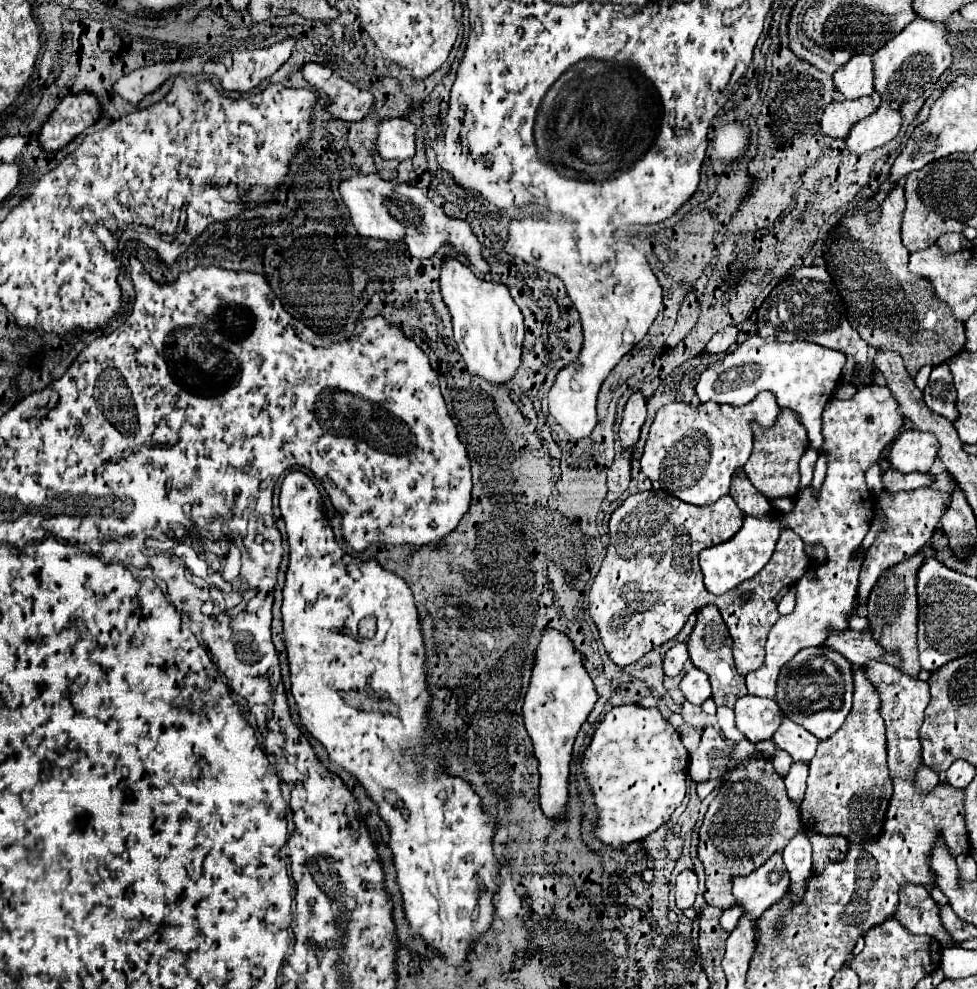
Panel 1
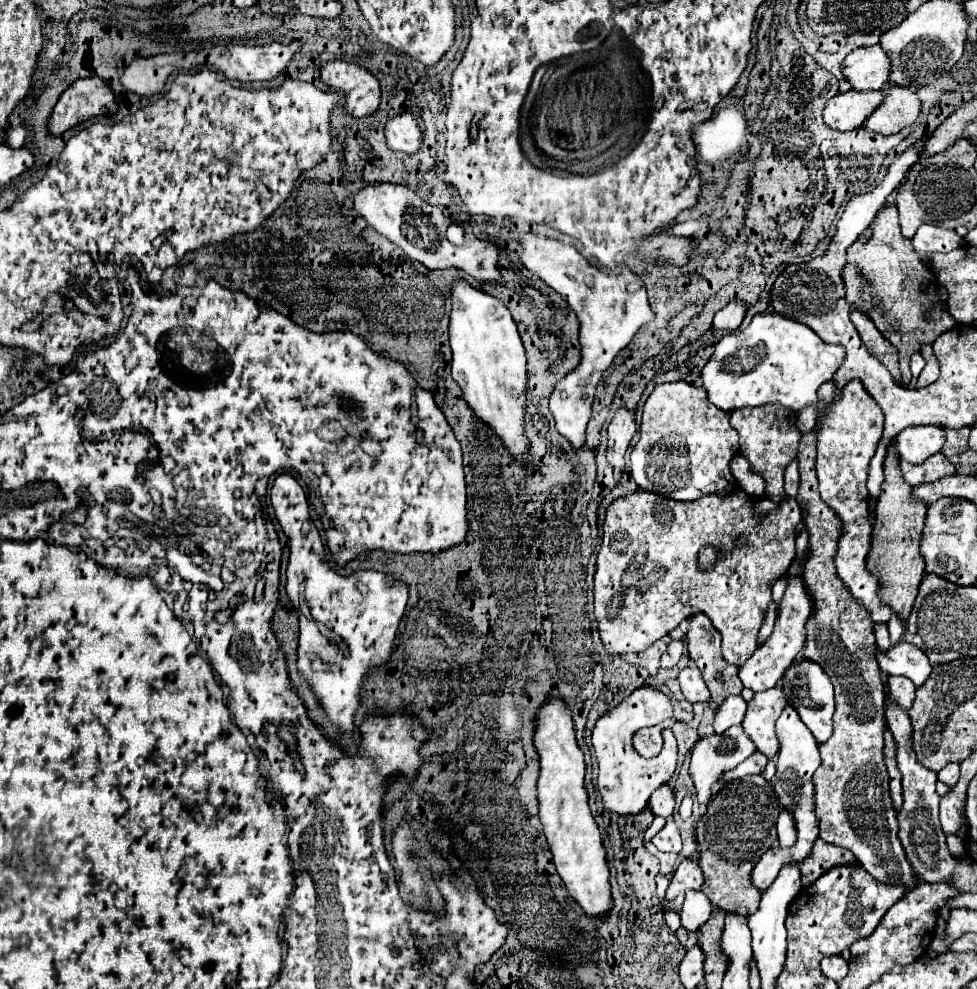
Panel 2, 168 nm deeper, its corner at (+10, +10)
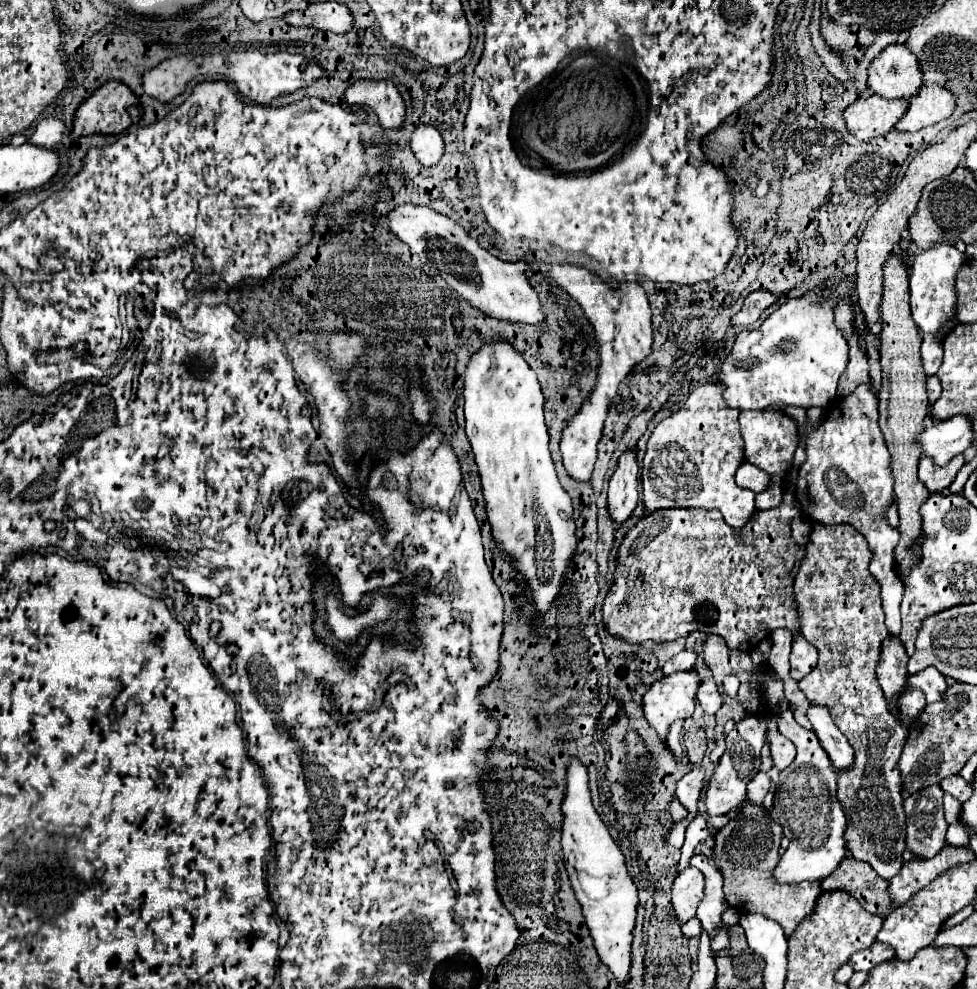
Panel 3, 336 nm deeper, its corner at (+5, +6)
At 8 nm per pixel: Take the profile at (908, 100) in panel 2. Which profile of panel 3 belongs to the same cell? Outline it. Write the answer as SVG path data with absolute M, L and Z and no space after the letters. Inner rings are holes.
M938 84L922 86L920 94L910 98L908 110L904 118L900 118L900 122L896 124L896 130L898 132L918 132L926 126L946 120L952 114L954 106L956 106L956 100L946 88Z

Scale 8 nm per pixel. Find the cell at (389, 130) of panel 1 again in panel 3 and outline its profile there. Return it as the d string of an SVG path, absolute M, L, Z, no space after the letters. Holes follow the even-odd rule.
M418 124L414 128L410 148L422 166L434 166L444 152L440 132L434 126L426 126L426 124Z

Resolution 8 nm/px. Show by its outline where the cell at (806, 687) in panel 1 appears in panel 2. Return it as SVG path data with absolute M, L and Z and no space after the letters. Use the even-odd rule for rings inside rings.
M795 660L783 674L783 684L785 684L785 692L787 698L791 694L791 702L793 708L797 710L797 714L801 716L801 720L807 724L807 728L813 732L813 736L817 738L819 744L827 742L833 734L833 686L827 678L827 674L823 674L823 670L819 666L815 666L813 662L801 662Z

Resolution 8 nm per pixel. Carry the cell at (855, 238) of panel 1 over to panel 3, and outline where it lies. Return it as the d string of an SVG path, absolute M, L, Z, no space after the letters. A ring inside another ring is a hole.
M892 252L888 262L884 264L884 294L882 294L882 334L880 334L880 356L882 356L882 390L880 398L880 428L886 438L886 446L890 450L892 462L892 478L894 478L894 496L898 504L898 532L900 542L894 550L896 570L904 578L908 570L912 570L912 562L916 562L916 542L920 542L922 534L922 516L920 506L930 496L922 482L916 478L920 448L916 446L916 436L922 430L922 422L928 414L928 396L926 396L926 374L920 362L920 328L912 320L910 304L908 304L908 264L904 264L904 254Z

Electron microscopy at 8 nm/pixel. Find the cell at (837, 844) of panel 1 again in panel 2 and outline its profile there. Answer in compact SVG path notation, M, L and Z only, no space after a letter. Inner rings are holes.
M819 838L819 842L815 842L815 850L811 854L811 862L803 862L799 866L801 884L803 886L811 886L819 876L829 872L831 868L835 868L835 866L851 866L853 862L857 862L857 860L849 850L843 850L839 846L831 846L831 844L823 842Z

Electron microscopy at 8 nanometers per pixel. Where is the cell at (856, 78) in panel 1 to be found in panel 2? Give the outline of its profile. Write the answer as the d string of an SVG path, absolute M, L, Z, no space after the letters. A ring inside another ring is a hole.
M881 46L857 48L843 62L845 78L853 84L853 90L861 90L861 92L871 92L871 90L885 88L889 84L889 72L891 72L891 60Z

